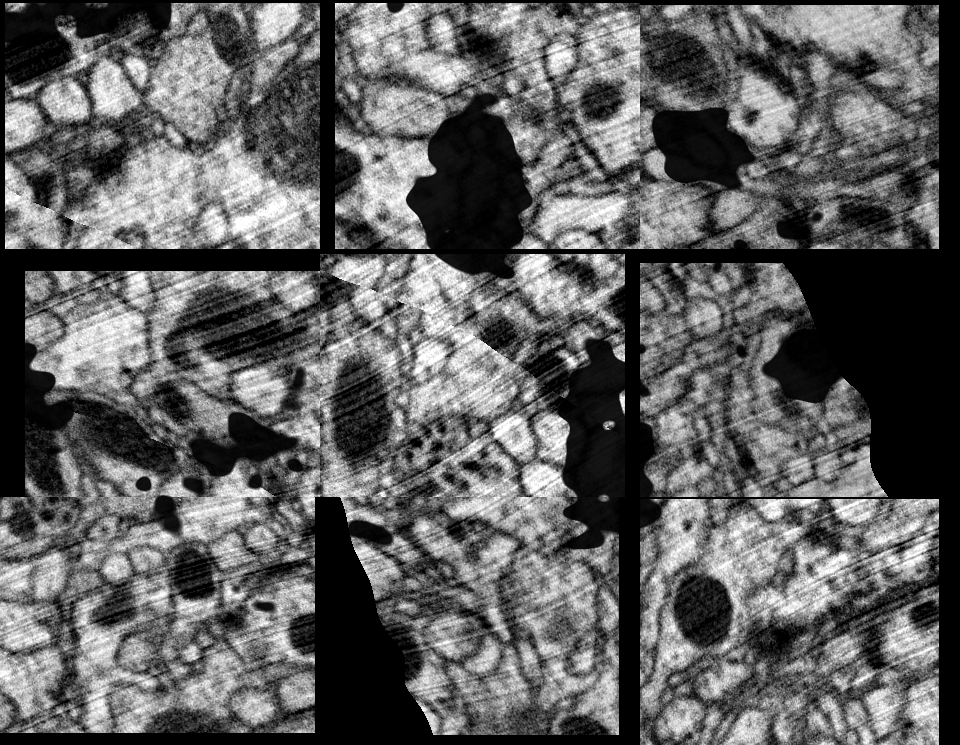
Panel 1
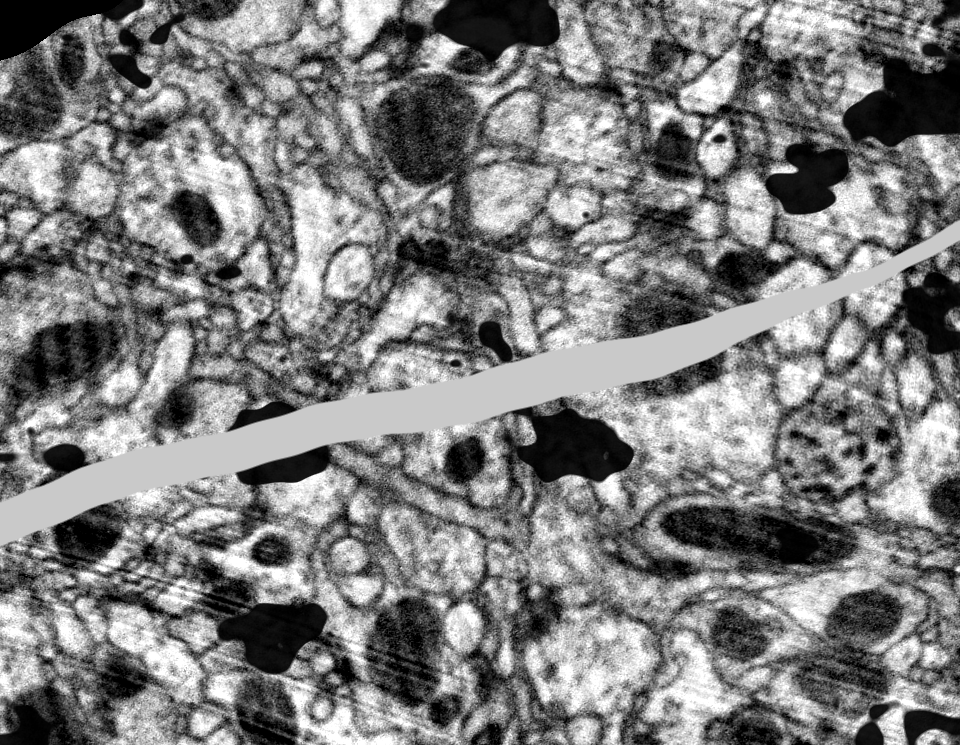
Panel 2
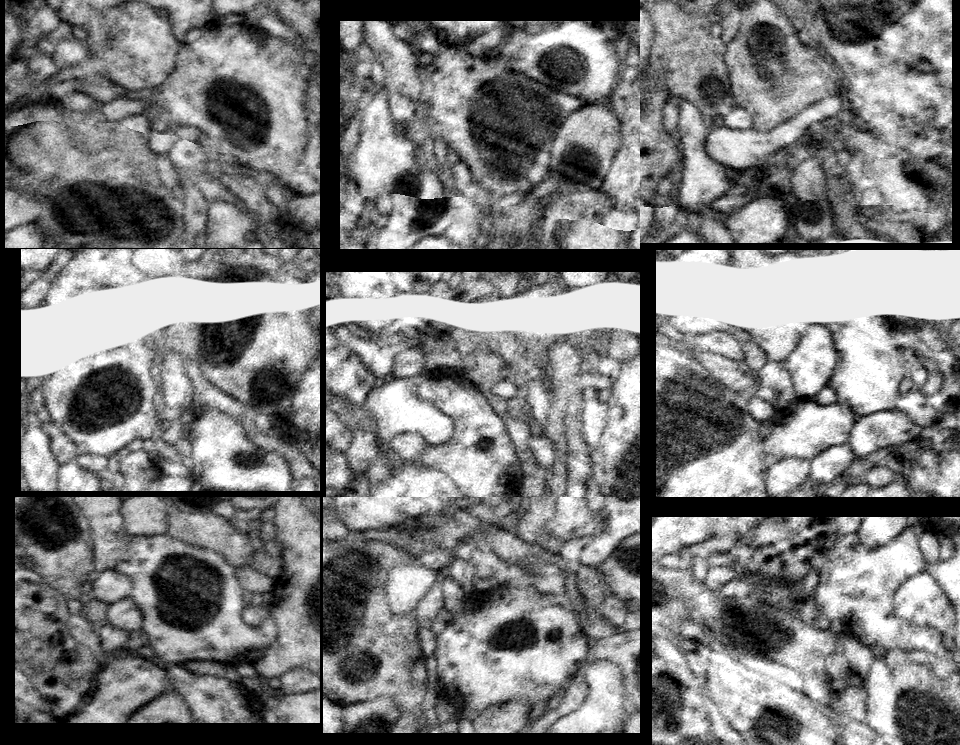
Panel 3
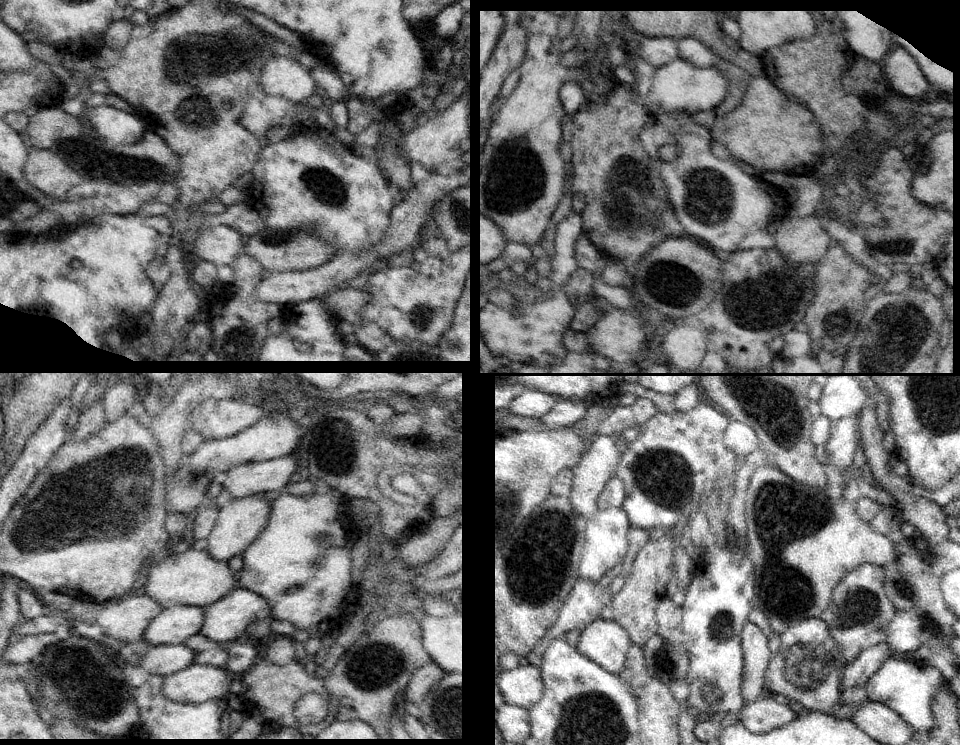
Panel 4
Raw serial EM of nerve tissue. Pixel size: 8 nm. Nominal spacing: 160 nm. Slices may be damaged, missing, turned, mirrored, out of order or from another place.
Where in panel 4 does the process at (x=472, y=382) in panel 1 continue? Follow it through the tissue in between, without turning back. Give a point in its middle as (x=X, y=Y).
(x=87, y=525)

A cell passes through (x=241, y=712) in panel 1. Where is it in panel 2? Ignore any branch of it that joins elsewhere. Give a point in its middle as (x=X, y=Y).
(x=359, y=590)

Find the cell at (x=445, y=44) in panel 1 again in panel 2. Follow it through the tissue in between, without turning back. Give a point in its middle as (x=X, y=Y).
(x=118, y=387)

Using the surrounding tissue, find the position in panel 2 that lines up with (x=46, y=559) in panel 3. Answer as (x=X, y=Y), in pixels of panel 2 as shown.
(x=122, y=713)

